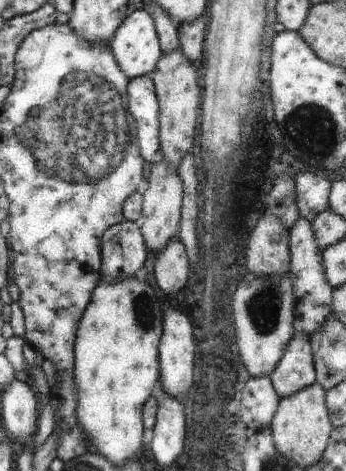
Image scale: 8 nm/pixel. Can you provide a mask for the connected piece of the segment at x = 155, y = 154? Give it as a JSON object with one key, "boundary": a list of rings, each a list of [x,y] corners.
{"boundary":[[[147,76],[131,78],[128,83],[127,108],[137,121],[137,143],[144,161],[159,159],[159,104],[153,80]]]}

